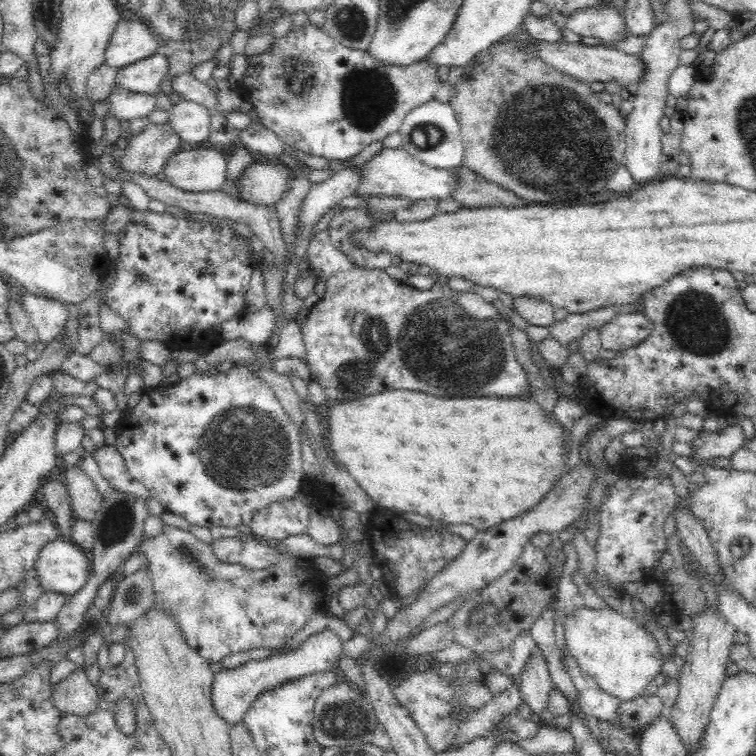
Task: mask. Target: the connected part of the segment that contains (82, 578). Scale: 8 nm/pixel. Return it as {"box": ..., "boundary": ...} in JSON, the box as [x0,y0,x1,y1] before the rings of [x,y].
{"box":[34,537,92,595],"boundary":[[[61,537],[44,545],[34,572],[44,590],[73,595],[87,583],[92,570],[80,547]]]}

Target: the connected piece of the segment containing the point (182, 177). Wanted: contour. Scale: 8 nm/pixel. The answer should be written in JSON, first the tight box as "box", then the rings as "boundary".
{"box":[163,146,228,192],"boundary":[[[195,146],[191,150],[183,152],[176,151],[166,161],[163,166],[166,181],[176,186],[176,188],[184,189],[188,192],[212,192],[222,191],[228,184],[226,178],[226,158],[218,149],[208,149],[202,146]]]}

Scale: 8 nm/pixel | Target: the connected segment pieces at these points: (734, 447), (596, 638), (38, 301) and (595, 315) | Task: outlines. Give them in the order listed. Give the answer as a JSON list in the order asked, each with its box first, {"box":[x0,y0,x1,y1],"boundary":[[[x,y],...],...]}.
[{"box":[688,426,745,466],"boundary":[[[728,426],[724,432],[700,431],[691,444],[692,453],[688,459],[697,466],[708,465],[708,460],[731,458],[737,450],[742,448],[745,440],[741,426]]]},{"box":[565,607,664,701],"boundary":[[[582,607],[565,620],[565,646],[580,668],[600,689],[620,701],[634,700],[662,673],[664,658],[656,639],[636,618],[625,618],[614,609]]]},{"box":[22,293,69,344],"boundary":[[[30,293],[22,296],[22,307],[37,331],[38,341],[48,344],[65,329],[69,313],[66,304]]]},{"box":[550,305,619,345],"boundary":[[[616,305],[603,307],[596,311],[589,311],[581,314],[570,314],[564,322],[555,322],[550,327],[550,336],[562,343],[568,345],[571,340],[578,340],[588,330],[596,328],[597,330],[606,326],[614,316],[618,316],[619,309]]]}]

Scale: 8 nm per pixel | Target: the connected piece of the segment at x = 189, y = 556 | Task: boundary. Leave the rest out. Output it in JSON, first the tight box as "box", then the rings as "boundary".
{"box":[138,525,324,663],"boundary":[[[166,525],[158,536],[152,538],[146,538],[144,536],[140,541],[138,553],[143,554],[149,563],[151,579],[153,582],[153,592],[155,593],[153,606],[156,607],[156,609],[160,609],[160,611],[164,611],[168,617],[172,617],[172,619],[180,625],[180,631],[182,631],[186,643],[188,643],[188,646],[192,650],[196,651],[209,663],[215,663],[221,662],[226,658],[226,656],[236,654],[236,652],[246,652],[252,650],[252,648],[278,649],[283,647],[283,645],[286,644],[286,642],[288,642],[296,632],[304,628],[304,625],[312,616],[324,612],[324,608],[322,610],[318,608],[318,600],[320,600],[318,592],[312,591],[316,588],[316,584],[314,584],[314,572],[312,572],[312,562],[304,560],[301,554],[292,552],[290,546],[284,546],[282,548],[276,545],[274,546],[274,549],[276,549],[276,553],[281,556],[281,560],[277,564],[268,566],[261,570],[249,570],[248,568],[241,566],[239,563],[220,563],[220,561],[216,559],[216,555],[213,553],[211,545],[196,539],[190,531]]]}

